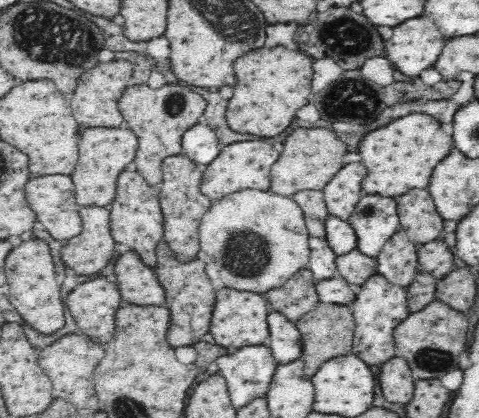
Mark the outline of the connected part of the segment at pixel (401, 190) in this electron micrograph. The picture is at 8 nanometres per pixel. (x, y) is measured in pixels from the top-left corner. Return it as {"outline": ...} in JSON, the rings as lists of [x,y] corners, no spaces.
{"outline":[[[410,113],[406,117],[400,117],[390,125],[368,133],[360,143],[362,163],[368,167],[364,191],[378,193],[382,197],[396,197],[408,193],[414,187],[426,189],[434,167],[442,159],[446,159],[452,149],[452,137],[442,131],[442,125],[434,117],[422,113]]]}

